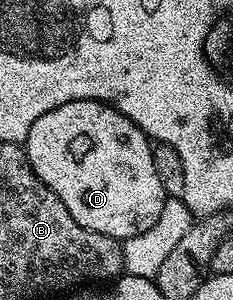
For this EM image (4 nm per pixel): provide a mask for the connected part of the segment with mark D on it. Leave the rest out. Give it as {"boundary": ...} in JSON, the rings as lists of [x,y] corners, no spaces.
{"boundary":[[[74,100],[46,112],[46,116],[38,116],[26,143],[28,162],[34,172],[42,184],[50,187],[58,200],[66,204],[70,216],[74,216],[78,224],[117,240],[138,236],[153,228],[162,213],[166,195],[158,168],[154,168],[152,148],[148,135],[141,132],[121,110],[115,110],[107,102],[94,100]]]}

